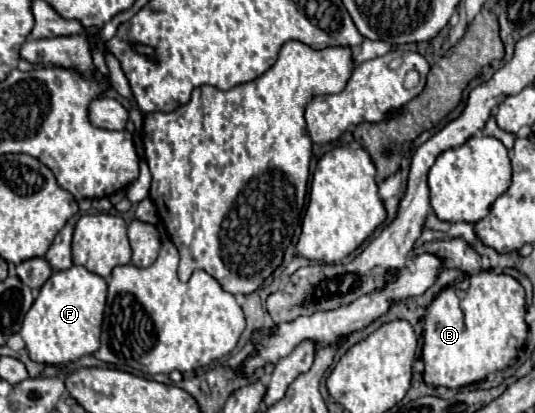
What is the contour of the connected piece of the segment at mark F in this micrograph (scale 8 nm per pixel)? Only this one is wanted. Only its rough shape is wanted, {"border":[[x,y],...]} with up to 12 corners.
{"border":[[56,271],[20,335],[36,363],[96,353],[106,281]]}

